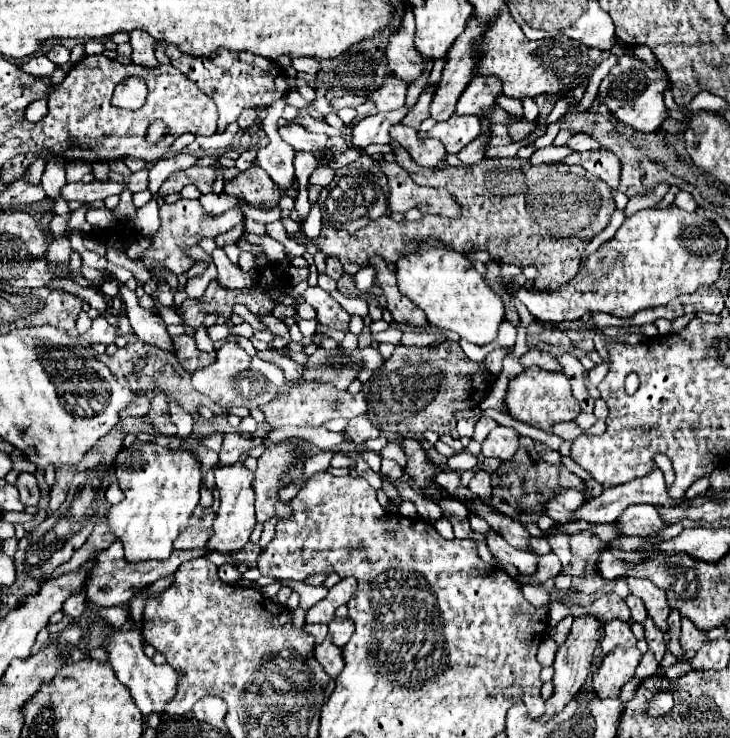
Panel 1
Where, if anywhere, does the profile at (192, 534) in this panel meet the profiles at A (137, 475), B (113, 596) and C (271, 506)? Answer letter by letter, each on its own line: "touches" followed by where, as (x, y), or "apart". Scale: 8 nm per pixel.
A: touches (185, 525)
B: touches (189, 548)
C: apart

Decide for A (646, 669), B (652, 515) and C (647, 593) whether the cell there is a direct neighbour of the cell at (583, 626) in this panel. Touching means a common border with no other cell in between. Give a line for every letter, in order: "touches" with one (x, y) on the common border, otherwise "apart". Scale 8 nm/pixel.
A: apart
B: apart
C: apart

